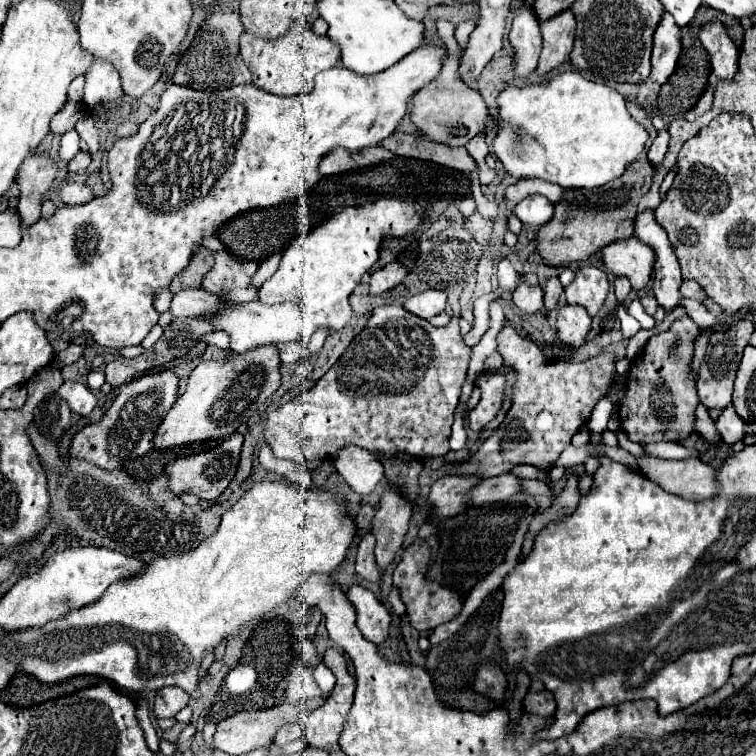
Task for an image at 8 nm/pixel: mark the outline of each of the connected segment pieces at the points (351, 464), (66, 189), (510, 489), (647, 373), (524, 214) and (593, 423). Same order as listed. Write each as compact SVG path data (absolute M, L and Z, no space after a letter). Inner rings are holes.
M354 445L342 449L332 463L346 479L350 489L362 497L372 493L384 477L384 465L380 463L378 455Z
M66 183L60 189L60 201L66 205L82 205L92 195L92 189L82 183Z
M506 473L500 477L490 477L472 489L472 505L480 505L488 501L504 501L516 493L520 493L518 475Z
M690 317L674 321L668 333L658 333L648 339L642 353L632 361L630 377L626 379L626 393L620 405L620 427L630 441L658 443L658 441L684 441L696 433L694 419L698 407L696 383L690 377L692 363L692 337L698 335L698 325ZM674 339L680 339L680 349L672 353Z
M528 195L524 201L520 201L514 207L514 215L524 223L524 225L544 225L552 219L554 205L542 197L542 195Z
M604 397L592 411L590 421L588 421L588 427L592 431L590 443L593 445L603 444L601 434L607 429L608 421L610 419L610 413L612 413L612 401L608 397Z

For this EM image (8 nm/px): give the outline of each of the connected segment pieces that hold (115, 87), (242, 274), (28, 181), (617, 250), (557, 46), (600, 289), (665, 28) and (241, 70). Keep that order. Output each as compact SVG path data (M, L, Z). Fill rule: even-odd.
M94 59L92 67L84 77L86 77L84 103L88 107L96 107L100 103L112 103L112 105L122 103L124 91L120 85L120 75L108 61Z
M226 251L214 253L214 259L214 267L202 283L206 291L232 303L258 299L258 291L256 287L252 287L252 275L258 271L258 265L254 261L238 261Z
M30 155L16 179L20 187L18 209L26 227L34 225L40 219L40 205L44 193L52 187L52 181L58 173L58 163L46 155Z
M628 237L602 249L604 265L618 277L626 277L632 289L644 289L652 277L656 253L636 237Z
M562 11L550 21L544 21L540 25L542 33L542 53L540 53L540 63L538 63L538 75L546 75L558 65L562 65L568 55L572 53L572 43L574 43L574 15L568 11Z
M582 267L576 273L576 279L570 287L564 289L566 299L570 305L582 305L590 317L598 313L598 309L604 305L604 299L608 295L610 283L604 271L596 267Z
M664 13L658 29L654 33L654 51L652 51L652 73L650 81L664 83L676 71L676 63L680 57L680 27L676 25L670 13Z
M216 13L210 19L206 19L202 29L196 33L190 49L178 61L174 83L200 91L214 91L216 87L228 89L234 85L252 83L252 73L238 55L238 39L242 31L244 29L238 13Z

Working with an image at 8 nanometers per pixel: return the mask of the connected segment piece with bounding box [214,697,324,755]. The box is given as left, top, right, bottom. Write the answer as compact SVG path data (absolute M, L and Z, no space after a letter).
M322 697L314 701L300 701L300 703L288 703L288 705L278 705L272 709L252 709L252 711L240 711L222 723L218 723L218 731L214 735L214 749L226 751L228 755L242 755L260 747L268 747L278 733L278 729L286 723L298 723L302 711L312 711L322 705Z

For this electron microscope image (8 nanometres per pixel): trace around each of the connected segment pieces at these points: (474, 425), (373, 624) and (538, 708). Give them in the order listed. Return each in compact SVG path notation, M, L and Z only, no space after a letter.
M480 373L480 375L482 377L478 377L476 387L480 389L482 399L468 417L468 425L474 431L482 431L484 425L498 415L504 401L504 385L506 385L504 375L492 375L492 373Z
M352 585L346 589L348 599L356 607L356 625L362 631L362 635L372 641L378 647L384 647L384 643L390 637L390 613L388 609L374 597L370 589L364 589L360 585Z
M542 691L542 693L528 693L522 701L524 709L528 713L534 715L542 715L542 717L552 717L554 709L556 709L556 699L550 691Z

